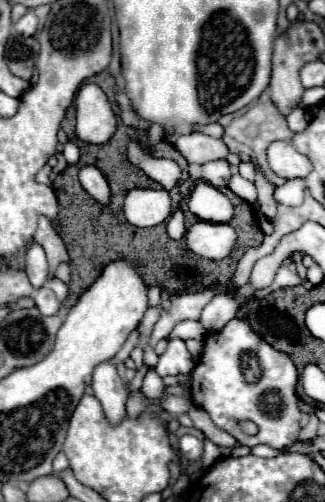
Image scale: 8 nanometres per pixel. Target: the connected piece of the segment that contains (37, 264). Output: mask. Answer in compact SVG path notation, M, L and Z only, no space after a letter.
M31 243L25 253L25 271L35 289L39 289L47 281L47 255L39 243Z

